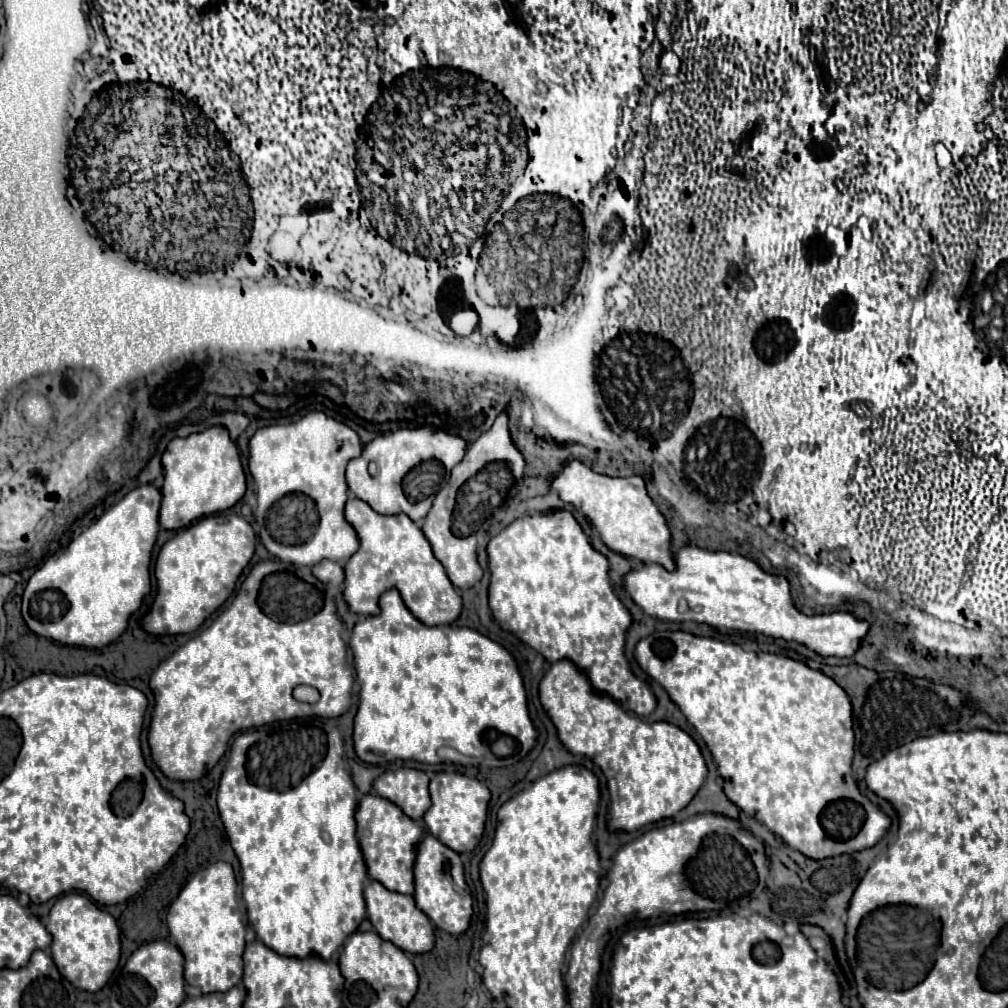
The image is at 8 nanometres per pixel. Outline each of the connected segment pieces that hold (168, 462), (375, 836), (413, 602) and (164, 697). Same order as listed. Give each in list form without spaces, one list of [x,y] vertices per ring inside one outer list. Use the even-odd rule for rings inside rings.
[[[213,426],[187,438],[171,440],[163,452],[161,464],[165,480],[161,486],[163,498],[159,508],[159,526],[165,530],[179,530],[197,518],[229,510],[245,494],[245,474],[239,450],[223,426]]]
[[[365,794],[355,810],[357,840],[367,864],[367,874],[371,880],[381,882],[391,892],[413,894],[413,860],[415,842],[421,840],[421,828],[409,816],[405,816],[395,804],[385,798]]]
[[[349,498],[345,504],[345,520],[355,528],[359,538],[359,550],[343,566],[343,600],[353,614],[375,616],[379,612],[379,596],[397,588],[407,608],[425,626],[443,626],[459,616],[461,596],[447,578],[441,562],[433,556],[423,532],[409,520],[409,516],[381,516],[367,502]]]
[[[271,560],[253,566],[249,576],[243,580],[239,594],[213,620],[213,624],[201,630],[197,636],[193,636],[179,650],[175,650],[151,674],[149,688],[153,690],[155,696],[155,708],[147,740],[155,766],[169,780],[193,782],[211,772],[211,768],[225,754],[229,738],[241,730],[259,728],[287,718],[301,718],[301,716],[337,718],[339,714],[343,714],[343,710],[349,706],[353,668],[347,664],[345,642],[341,640],[341,628],[343,624],[335,614],[333,598],[315,588],[311,582],[303,580],[297,574],[295,566]],[[299,684],[317,688],[321,694],[319,702],[317,704],[295,702],[291,690]]]

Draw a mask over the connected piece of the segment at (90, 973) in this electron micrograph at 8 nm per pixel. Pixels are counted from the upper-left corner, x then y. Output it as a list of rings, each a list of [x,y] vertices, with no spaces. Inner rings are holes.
[[[73,892],[73,894],[61,896],[53,904],[47,916],[45,928],[53,938],[51,956],[61,976],[69,980],[75,988],[81,988],[87,992],[101,990],[107,984],[113,970],[117,968],[119,956],[121,956],[117,922],[107,912],[97,908],[97,904],[89,900],[85,894]]]

